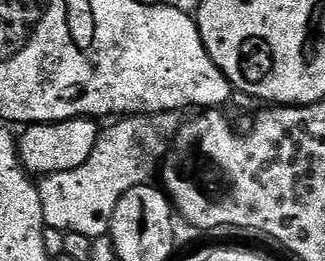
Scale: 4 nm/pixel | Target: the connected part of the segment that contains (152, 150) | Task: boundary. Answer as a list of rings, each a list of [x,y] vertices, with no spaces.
[[[154,112],[153,115],[126,115],[113,123],[115,124],[100,129],[97,144],[85,163],[76,170],[61,171],[44,177],[38,183],[43,222],[46,227],[61,229],[65,234],[85,234],[91,239],[108,235],[113,210],[116,209],[117,202],[124,196],[125,191],[131,190],[133,186],[152,183],[153,172],[155,170],[156,173],[158,162],[166,155],[168,144],[178,131],[179,116],[176,112]]]

